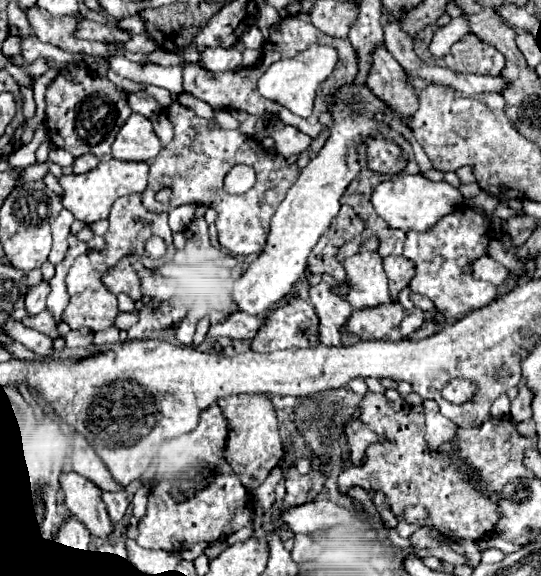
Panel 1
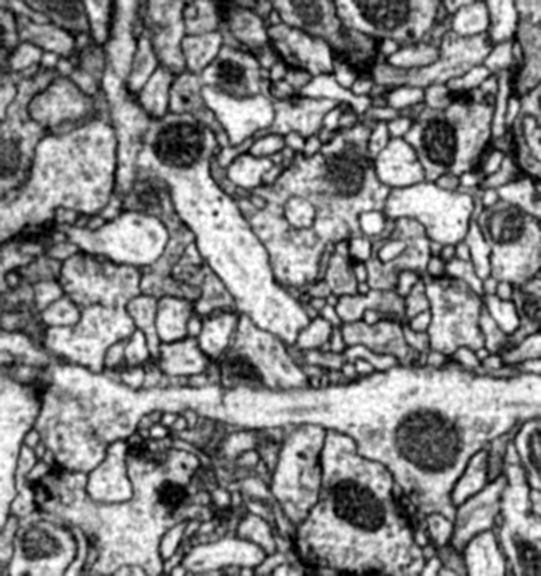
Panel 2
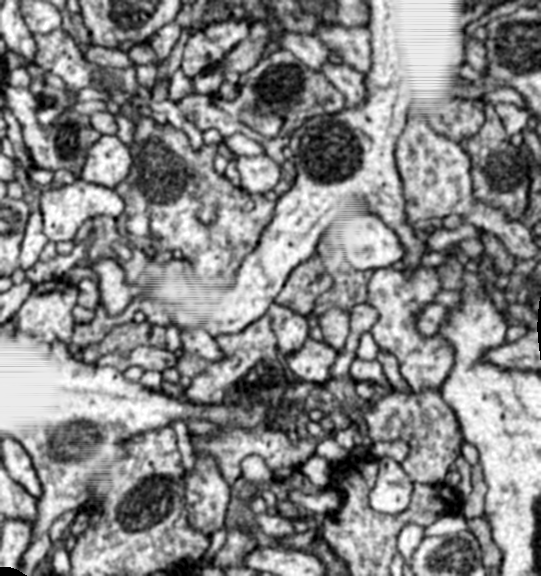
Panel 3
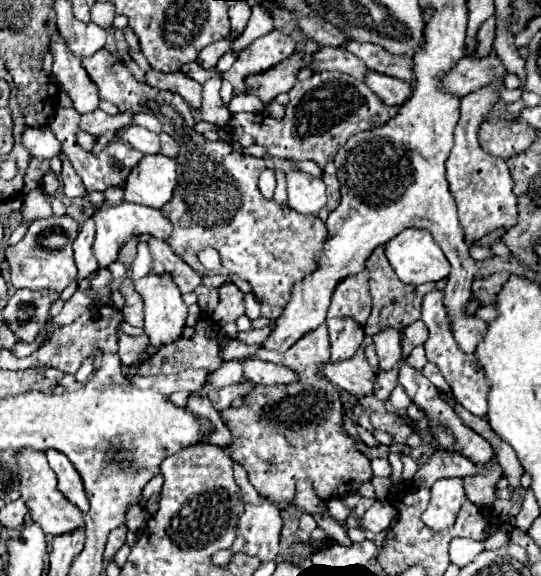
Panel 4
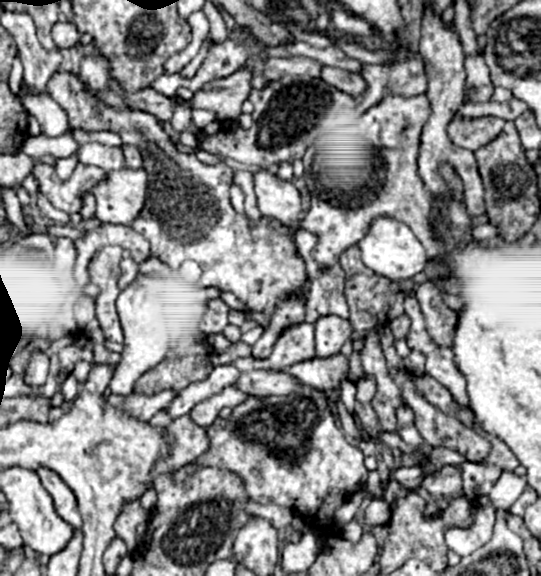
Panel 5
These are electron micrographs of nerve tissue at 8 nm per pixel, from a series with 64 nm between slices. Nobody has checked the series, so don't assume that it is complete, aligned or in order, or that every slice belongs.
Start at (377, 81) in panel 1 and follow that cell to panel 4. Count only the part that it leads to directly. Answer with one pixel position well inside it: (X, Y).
(393, 92)

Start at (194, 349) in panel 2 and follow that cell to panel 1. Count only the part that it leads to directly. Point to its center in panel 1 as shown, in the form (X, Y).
(376, 323)

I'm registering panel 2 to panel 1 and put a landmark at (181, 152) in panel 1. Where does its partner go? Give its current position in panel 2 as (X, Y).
(354, 181)

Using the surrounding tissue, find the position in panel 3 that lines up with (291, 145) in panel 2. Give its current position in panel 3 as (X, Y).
(219, 150)

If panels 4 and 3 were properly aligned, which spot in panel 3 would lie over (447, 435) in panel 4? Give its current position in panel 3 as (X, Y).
(396, 416)

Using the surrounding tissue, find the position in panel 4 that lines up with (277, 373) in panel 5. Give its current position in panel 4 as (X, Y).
(292, 365)

